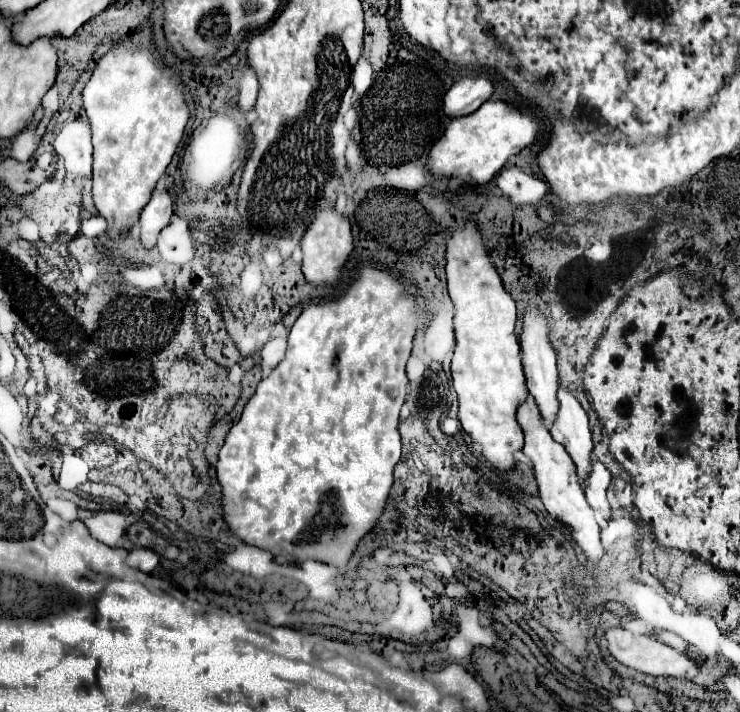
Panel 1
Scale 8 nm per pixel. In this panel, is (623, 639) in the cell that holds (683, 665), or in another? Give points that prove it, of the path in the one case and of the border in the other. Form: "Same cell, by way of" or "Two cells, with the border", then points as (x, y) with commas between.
Same cell, by way of (653, 661)

